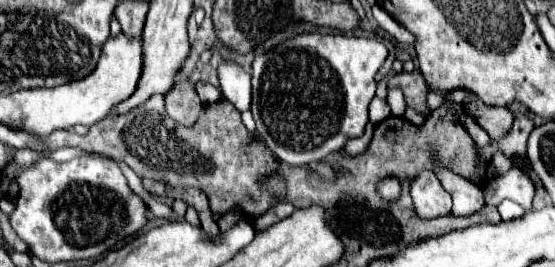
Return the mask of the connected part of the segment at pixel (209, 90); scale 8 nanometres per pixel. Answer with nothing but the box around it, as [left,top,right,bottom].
[196,81,220,103]

